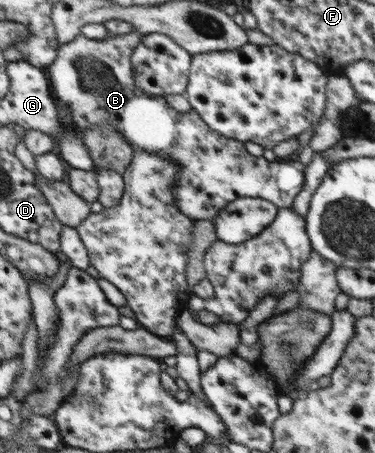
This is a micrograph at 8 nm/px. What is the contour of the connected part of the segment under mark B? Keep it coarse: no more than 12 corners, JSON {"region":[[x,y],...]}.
{"region":[[142,32],[80,34],[49,65],[84,134],[113,125],[133,151],[180,166],[181,214],[237,197],[293,207],[306,167],[137,88]]}

